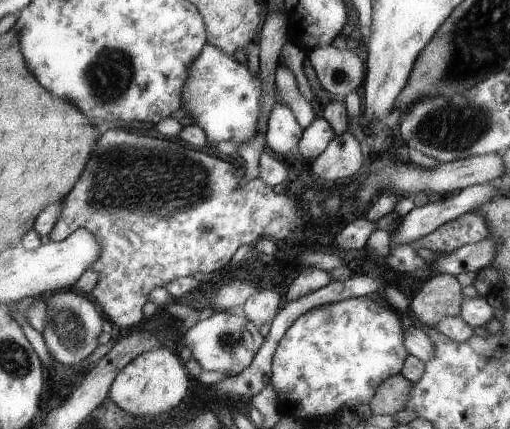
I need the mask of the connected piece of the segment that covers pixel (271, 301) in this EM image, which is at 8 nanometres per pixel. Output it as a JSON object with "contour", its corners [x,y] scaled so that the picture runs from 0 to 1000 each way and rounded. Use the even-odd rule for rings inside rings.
{"contour":[[[520,671],[508,676],[475,711],[476,730],[510,762],[518,753],[531,751],[547,725],[547,706],[551,706],[551,688],[535,671]]]}

